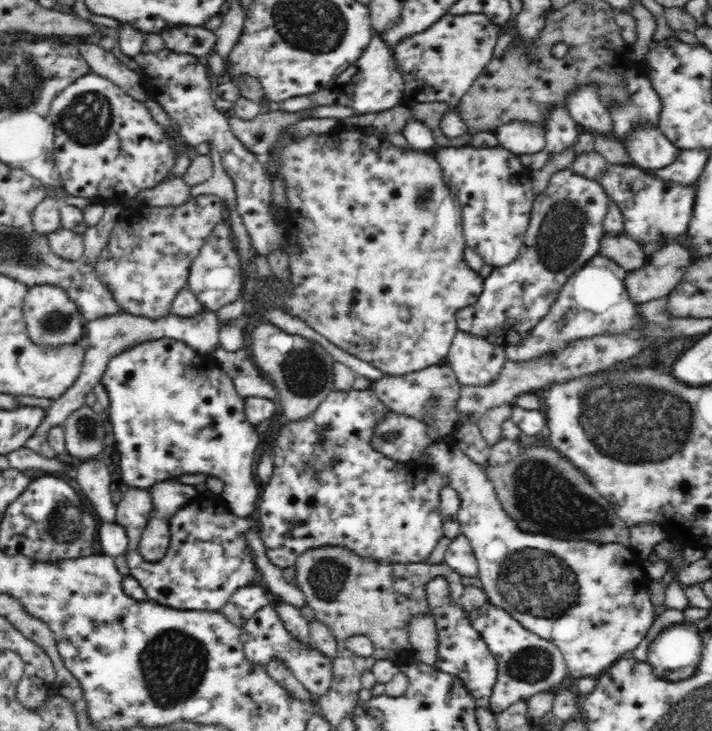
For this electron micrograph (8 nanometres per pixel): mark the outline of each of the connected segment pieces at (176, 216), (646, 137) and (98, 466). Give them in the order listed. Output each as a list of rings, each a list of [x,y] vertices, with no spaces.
[[[209,194],[192,197],[185,204],[178,206],[150,207],[145,205],[142,213],[135,213],[126,222],[115,224],[108,244],[92,267],[97,272],[98,279],[105,284],[124,312],[154,320],[172,313],[176,295],[182,289],[188,289],[193,260],[199,255],[200,249],[206,243],[214,227],[222,220],[223,204],[220,197]]]
[[[642,126],[640,130],[633,131],[628,142],[624,143],[624,149],[634,166],[647,171],[672,164],[681,151],[658,126]]]
[[[88,460],[76,465],[77,481],[86,498],[94,506],[98,519],[103,523],[113,523],[117,506],[110,495],[113,485],[110,470],[102,460]]]

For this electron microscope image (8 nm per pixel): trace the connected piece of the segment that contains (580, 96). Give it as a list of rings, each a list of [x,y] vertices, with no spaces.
[[[582,87],[570,96],[567,110],[582,130],[604,136],[612,132],[612,115],[598,100],[595,87]]]

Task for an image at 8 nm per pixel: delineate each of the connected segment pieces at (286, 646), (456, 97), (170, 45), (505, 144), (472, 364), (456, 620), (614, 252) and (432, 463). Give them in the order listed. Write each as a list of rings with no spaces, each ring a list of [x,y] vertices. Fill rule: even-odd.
[[[274,605],[258,609],[242,626],[241,641],[246,656],[258,664],[264,665],[269,675],[279,681],[294,696],[303,701],[314,701],[321,697],[331,685],[331,660],[319,650],[311,647],[305,650],[300,646],[276,612]]]
[[[448,12],[426,29],[400,38],[399,44],[390,49],[405,83],[402,103],[408,107],[430,102],[456,106],[493,58],[493,50],[501,34],[500,26],[485,13],[454,16]]]
[[[183,26],[170,27],[160,32],[166,49],[176,53],[193,54],[194,56],[207,56],[214,52],[217,37],[210,30],[203,27]]]
[[[514,120],[512,124],[498,127],[494,133],[499,145],[514,154],[536,154],[545,150],[545,128],[538,124]]]
[[[456,331],[447,354],[448,366],[461,385],[486,386],[498,378],[506,360],[505,346],[496,347],[478,336]]]
[[[444,578],[428,581],[423,596],[427,599],[427,606],[430,607],[437,630],[438,646],[434,666],[439,671],[455,674],[462,679],[477,701],[477,706],[490,709],[490,698],[497,681],[497,662],[486,641],[472,627],[465,608],[453,600],[449,583]]]
[[[603,233],[600,254],[617,262],[624,270],[636,271],[647,264],[647,254],[626,233]]]
[[[434,441],[428,445],[426,449],[420,454],[419,460],[425,467],[429,467],[434,472],[446,477],[446,481],[450,483],[450,487],[459,494],[459,510],[458,510],[458,525],[460,532],[464,535],[471,544],[474,556],[476,557],[479,572],[475,579],[475,582],[488,597],[488,602],[498,605],[498,607],[506,609],[506,612],[511,613],[518,621],[521,621],[530,632],[534,632],[542,639],[553,642],[554,645],[560,649],[562,655],[565,656],[568,675],[574,680],[579,680],[584,677],[598,676],[607,669],[611,664],[614,664],[615,660],[619,659],[619,656],[628,652],[628,650],[634,650],[648,634],[650,626],[654,622],[654,612],[656,612],[656,605],[650,600],[649,582],[650,579],[646,576],[643,570],[643,559],[638,555],[638,552],[630,547],[626,547],[623,544],[618,543],[598,543],[591,540],[554,540],[548,538],[548,535],[539,535],[534,532],[527,532],[520,530],[514,520],[507,516],[502,505],[499,504],[496,492],[494,492],[494,486],[490,484],[484,469],[473,462],[466,454],[462,453],[453,442]]]

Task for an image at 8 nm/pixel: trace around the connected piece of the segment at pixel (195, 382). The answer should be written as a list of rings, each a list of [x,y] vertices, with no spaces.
[[[159,337],[156,340],[142,341],[140,344],[135,344],[132,348],[128,348],[120,354],[114,355],[106,366],[106,370],[100,380],[102,385],[108,391],[108,422],[112,433],[110,438],[116,438],[114,445],[120,450],[120,470],[122,470],[123,485],[125,488],[134,486],[134,488],[150,489],[154,484],[165,483],[170,481],[170,478],[181,477],[184,474],[206,474],[216,477],[224,482],[224,490],[222,492],[224,500],[230,504],[230,511],[240,517],[248,517],[258,508],[260,502],[259,494],[261,485],[252,476],[252,465],[254,464],[254,453],[260,444],[260,436],[255,430],[252,423],[246,419],[244,412],[245,397],[241,397],[236,390],[233,380],[220,368],[218,361],[211,353],[202,354],[199,351],[190,348],[182,341],[172,339],[170,337]]]

